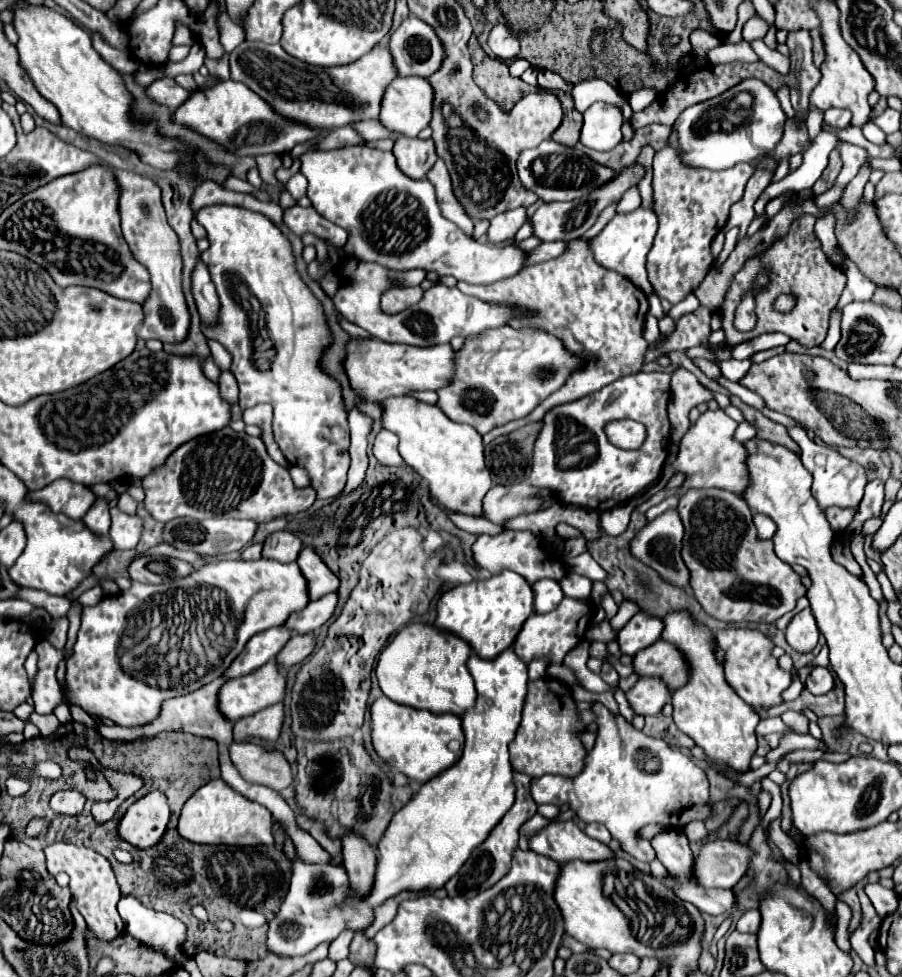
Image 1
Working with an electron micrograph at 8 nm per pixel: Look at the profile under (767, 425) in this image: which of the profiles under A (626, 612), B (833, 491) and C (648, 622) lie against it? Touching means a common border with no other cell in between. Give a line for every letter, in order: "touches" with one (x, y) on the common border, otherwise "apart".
A: apart
B: touches (793, 439)
C: apart

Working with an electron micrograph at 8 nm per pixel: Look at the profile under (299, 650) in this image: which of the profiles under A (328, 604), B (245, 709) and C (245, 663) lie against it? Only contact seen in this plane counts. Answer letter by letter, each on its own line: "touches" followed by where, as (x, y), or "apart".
A: touches (304, 633)
B: touches (279, 665)
C: touches (282, 648)

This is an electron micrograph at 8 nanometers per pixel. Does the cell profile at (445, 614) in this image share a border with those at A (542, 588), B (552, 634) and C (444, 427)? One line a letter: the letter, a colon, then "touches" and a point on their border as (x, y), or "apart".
A: touches (532, 598)
B: touches (520, 629)
C: apart

